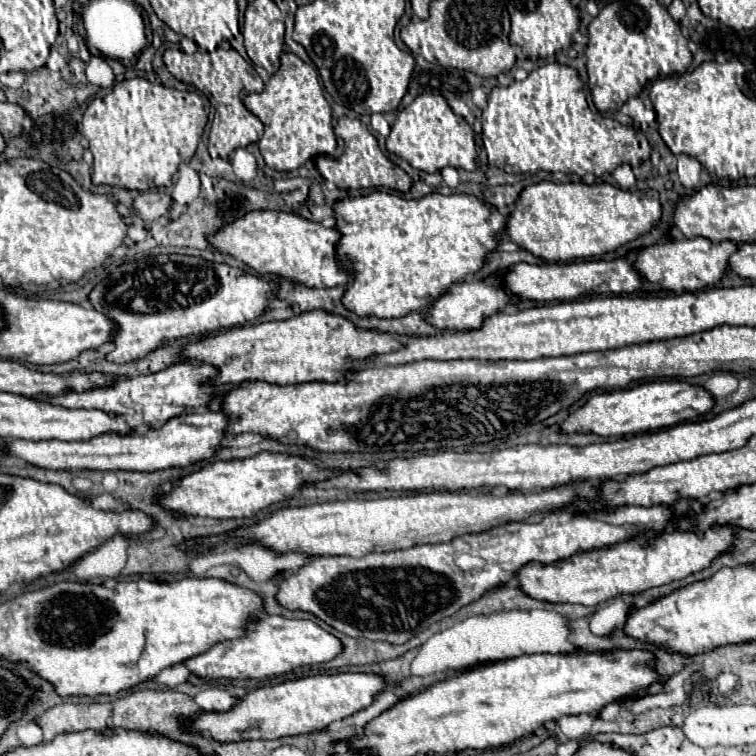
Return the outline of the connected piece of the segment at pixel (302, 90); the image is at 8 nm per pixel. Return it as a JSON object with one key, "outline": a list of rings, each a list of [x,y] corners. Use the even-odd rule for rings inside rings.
{"outline":[[[283,52],[281,66],[265,84],[265,90],[259,94],[247,94],[243,104],[265,126],[265,134],[259,140],[259,150],[267,166],[275,170],[293,170],[309,158],[323,154],[335,156],[337,138],[333,134],[331,106],[323,96],[319,72],[317,68],[305,64],[297,54]]]}

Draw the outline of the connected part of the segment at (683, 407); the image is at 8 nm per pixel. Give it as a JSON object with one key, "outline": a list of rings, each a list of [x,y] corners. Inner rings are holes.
{"outline":[[[679,380],[643,382],[635,388],[609,390],[593,394],[583,406],[571,412],[559,426],[561,434],[597,434],[597,436],[629,436],[639,432],[655,432],[679,422],[703,416],[713,408],[713,396],[701,386]]]}

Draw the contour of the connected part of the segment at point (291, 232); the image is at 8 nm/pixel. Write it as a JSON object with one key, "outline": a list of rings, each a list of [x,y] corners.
{"outline":[[[271,210],[247,212],[245,216],[235,218],[213,232],[207,240],[219,252],[241,260],[259,274],[275,274],[299,286],[333,288],[349,282],[349,274],[345,274],[343,268],[337,268],[335,262],[337,232],[333,228],[323,228],[317,222],[309,222],[297,214]]]}

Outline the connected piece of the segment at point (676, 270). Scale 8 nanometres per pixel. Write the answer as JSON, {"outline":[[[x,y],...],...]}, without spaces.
{"outline":[[[683,238],[683,240],[671,240],[647,246],[637,252],[637,258],[633,262],[633,268],[639,272],[639,276],[651,284],[661,286],[669,292],[695,292],[705,286],[713,286],[721,280],[727,268],[729,256],[737,250],[737,244],[733,242],[711,242],[705,238]]]}

